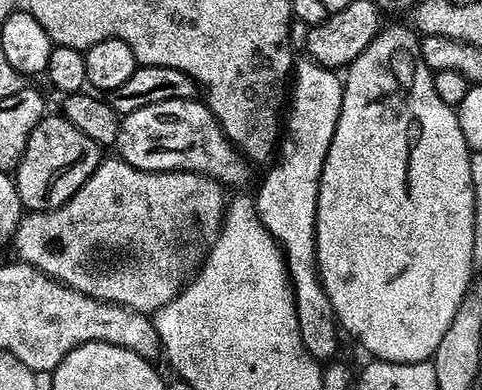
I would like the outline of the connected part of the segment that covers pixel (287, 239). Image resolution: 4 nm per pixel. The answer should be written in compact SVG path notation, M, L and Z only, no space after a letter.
M311 59L303 60L295 62L290 77L286 124L278 141L278 152L267 166L268 174L261 179L260 186L254 192L254 200L258 219L262 219L266 231L270 231L284 252L302 343L309 356L324 363L335 358L332 356L340 341L336 338L338 322L324 284L320 281L320 270L316 267L316 208L322 167L338 127L338 115L342 115L344 83L337 70L327 69Z

